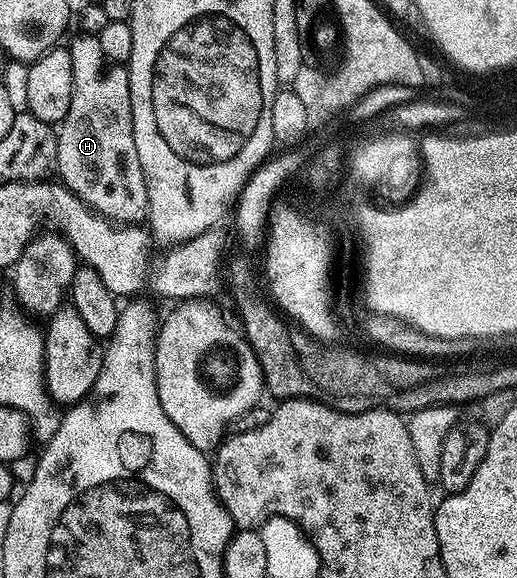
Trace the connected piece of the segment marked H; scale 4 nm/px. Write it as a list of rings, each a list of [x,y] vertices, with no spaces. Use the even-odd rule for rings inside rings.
[[[81,32],[80,37],[76,37],[67,46],[70,51],[70,63],[74,63],[74,95],[70,99],[70,111],[66,111],[66,119],[61,121],[56,134],[58,143],[58,155],[56,156],[56,169],[60,173],[59,180],[78,199],[82,199],[84,204],[94,213],[99,213],[101,217],[107,217],[113,223],[140,223],[145,220],[148,212],[148,183],[144,180],[144,172],[138,163],[138,151],[134,147],[134,127],[132,126],[132,108],[130,107],[130,83],[128,82],[128,70],[124,67],[106,67],[104,56],[102,55],[102,43],[99,36],[91,33]]]

